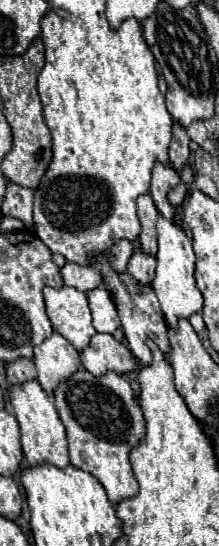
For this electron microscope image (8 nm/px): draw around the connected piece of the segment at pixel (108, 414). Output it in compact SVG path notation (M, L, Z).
M80 368L72 378L68 378L68 382L60 384L54 394L54 404L62 424L66 426L70 464L96 476L112 506L124 498L136 496L140 486L132 472L130 452L144 440L146 426L132 386L114 372L106 372L98 378Z

